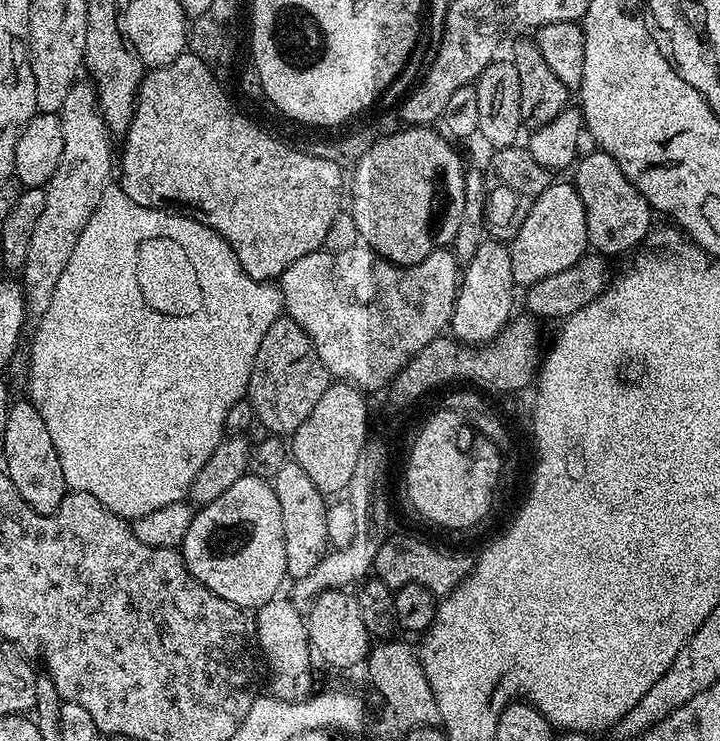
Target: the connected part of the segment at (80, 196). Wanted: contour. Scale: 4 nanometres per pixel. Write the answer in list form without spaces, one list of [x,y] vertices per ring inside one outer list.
[[[88,78],[77,79],[70,86],[70,94],[66,94],[66,102],[62,102],[58,115],[62,122],[62,162],[58,162],[58,170],[54,170],[44,188],[46,207],[38,217],[38,226],[34,226],[30,254],[26,254],[22,269],[26,312],[36,322],[46,314],[50,298],[54,298],[54,286],[58,286],[58,278],[62,278],[62,270],[66,270],[66,262],[70,262],[74,254],[78,234],[86,230],[90,214],[104,201],[104,191],[111,181],[108,179],[114,176],[114,136],[96,103],[95,83]]]

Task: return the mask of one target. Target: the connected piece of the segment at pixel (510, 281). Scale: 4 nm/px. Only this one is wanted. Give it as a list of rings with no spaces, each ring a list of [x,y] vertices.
[[[491,238],[481,240],[478,250],[467,257],[462,268],[456,304],[452,307],[451,335],[459,343],[469,346],[487,344],[494,339],[504,329],[504,325],[513,319],[512,291],[516,287],[509,245]]]

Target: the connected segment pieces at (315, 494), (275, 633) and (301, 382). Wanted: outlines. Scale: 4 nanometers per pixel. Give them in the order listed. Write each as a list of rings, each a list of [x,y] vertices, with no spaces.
[[[294,462],[284,464],[282,470],[278,470],[278,474],[270,483],[278,498],[278,506],[282,510],[282,534],[286,538],[288,576],[295,581],[309,574],[310,570],[317,566],[329,551],[328,513],[330,508],[324,493],[316,489],[314,482],[310,482],[310,478],[306,478],[306,473]]]
[[[283,596],[272,597],[260,608],[256,610],[256,636],[260,650],[266,662],[268,670],[268,688],[269,695],[278,698],[280,701],[298,701],[305,700],[313,693],[312,688],[312,650],[308,643],[308,636],[306,634],[306,627],[301,611],[298,612],[293,601]]]
[[[287,314],[270,322],[270,330],[262,334],[258,354],[254,354],[246,393],[255,419],[265,428],[263,431],[281,438],[291,437],[292,432],[306,422],[318,398],[326,394],[329,383],[326,366],[322,366],[310,338],[298,326],[298,322],[294,322]]]

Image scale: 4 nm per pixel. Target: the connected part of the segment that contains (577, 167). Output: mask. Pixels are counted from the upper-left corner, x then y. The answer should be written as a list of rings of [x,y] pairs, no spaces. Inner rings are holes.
[[[597,150],[592,154],[579,157],[574,165],[574,183],[578,198],[586,210],[586,234],[588,247],[593,253],[605,258],[613,258],[619,252],[628,252],[631,248],[639,249],[648,231],[652,228],[654,213],[652,207],[642,198],[642,194],[622,174],[618,162],[610,154]]]

